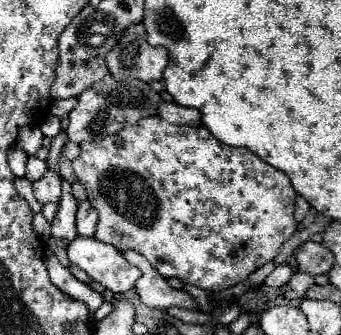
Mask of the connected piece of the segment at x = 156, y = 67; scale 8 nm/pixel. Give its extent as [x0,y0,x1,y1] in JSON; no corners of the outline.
[107,24,167,82]

